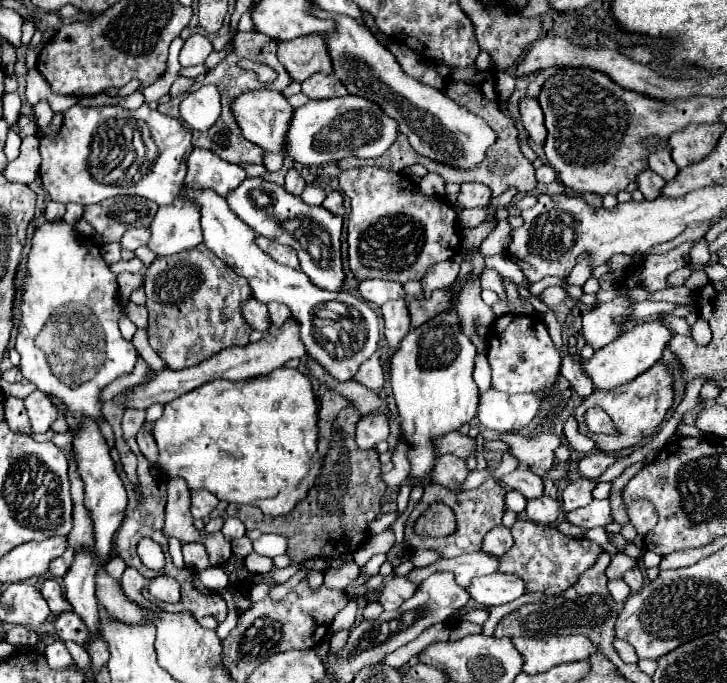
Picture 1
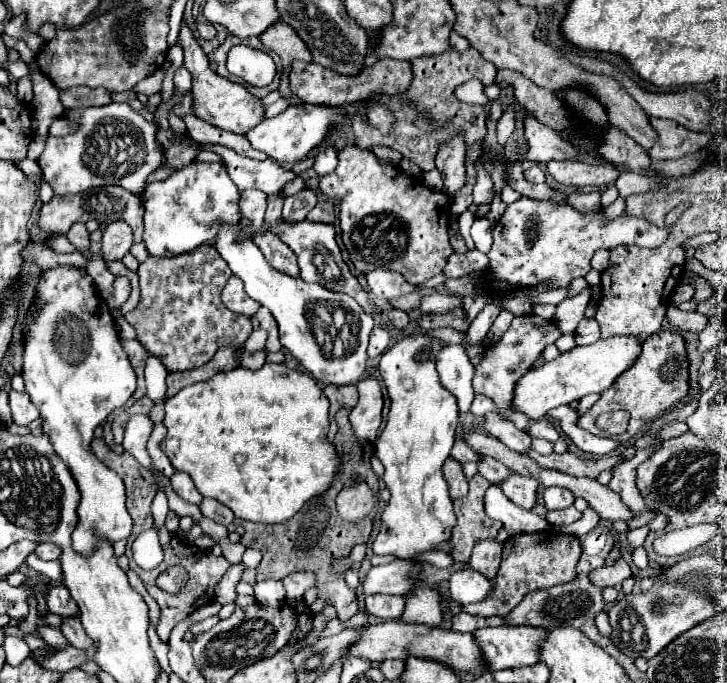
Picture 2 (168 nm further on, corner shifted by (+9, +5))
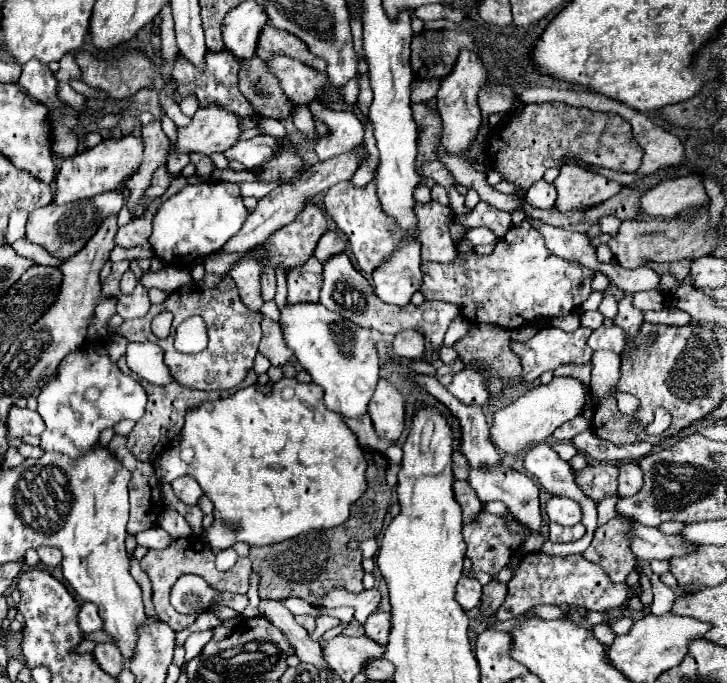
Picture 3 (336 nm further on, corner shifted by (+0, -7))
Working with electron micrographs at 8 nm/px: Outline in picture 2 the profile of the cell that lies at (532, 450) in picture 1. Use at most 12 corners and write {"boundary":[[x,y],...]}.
{"boundary":[[549,420],[533,422],[531,438],[557,442],[561,438]]}

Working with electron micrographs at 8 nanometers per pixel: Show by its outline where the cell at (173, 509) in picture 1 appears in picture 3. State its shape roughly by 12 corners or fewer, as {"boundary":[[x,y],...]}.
{"boundary":[[176,510],[158,516],[158,526],[174,540],[192,536],[190,524]]}

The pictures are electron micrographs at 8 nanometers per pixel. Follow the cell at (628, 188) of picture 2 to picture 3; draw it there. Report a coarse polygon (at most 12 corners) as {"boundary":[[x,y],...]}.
{"boundary":[[700,176],[662,180],[642,196],[652,218],[708,204]]}

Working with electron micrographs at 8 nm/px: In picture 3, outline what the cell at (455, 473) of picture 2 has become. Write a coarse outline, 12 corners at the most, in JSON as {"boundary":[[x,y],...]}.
{"boundary":[[466,482],[452,490],[462,508],[464,524],[480,514],[482,502]]}

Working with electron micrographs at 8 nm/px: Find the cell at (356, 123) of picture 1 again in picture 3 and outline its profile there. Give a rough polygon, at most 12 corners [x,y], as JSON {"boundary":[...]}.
{"boundary":[[254,136],[222,154],[246,168],[268,162],[280,140]]}

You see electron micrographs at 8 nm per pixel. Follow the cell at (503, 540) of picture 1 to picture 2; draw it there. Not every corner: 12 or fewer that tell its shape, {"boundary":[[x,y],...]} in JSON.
{"boundary":[[479,540],[469,566],[493,580],[501,562],[497,540]]}

